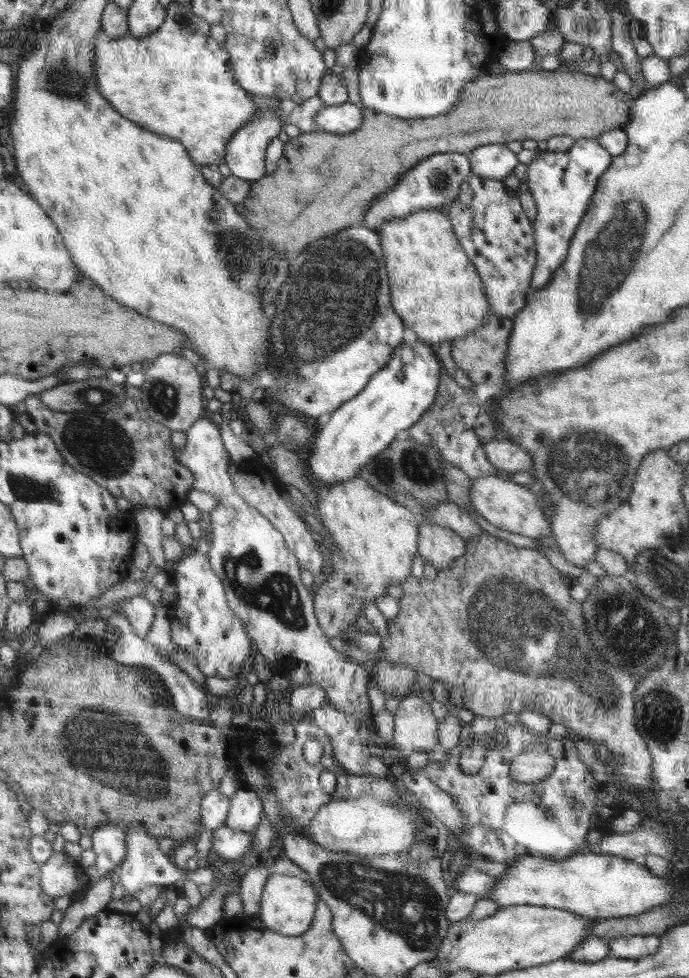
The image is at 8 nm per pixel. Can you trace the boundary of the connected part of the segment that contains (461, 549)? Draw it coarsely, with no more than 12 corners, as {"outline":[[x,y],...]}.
{"outline":[[424,522],[418,554],[439,571],[465,553],[450,528]]}

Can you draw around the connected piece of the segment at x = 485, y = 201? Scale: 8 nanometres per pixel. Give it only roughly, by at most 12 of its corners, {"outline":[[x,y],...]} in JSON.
{"outline":[[470,173],[448,218],[490,311],[527,303],[536,245],[519,190]]}

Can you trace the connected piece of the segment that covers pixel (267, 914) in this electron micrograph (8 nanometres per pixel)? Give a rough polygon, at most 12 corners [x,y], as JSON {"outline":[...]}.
{"outline":[[274,874],[257,919],[298,936],[315,920],[312,883]]}

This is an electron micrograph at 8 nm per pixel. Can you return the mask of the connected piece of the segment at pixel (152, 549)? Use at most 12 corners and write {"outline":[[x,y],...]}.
{"outline":[[154,507],[134,510],[139,542],[162,570],[162,521]]}

